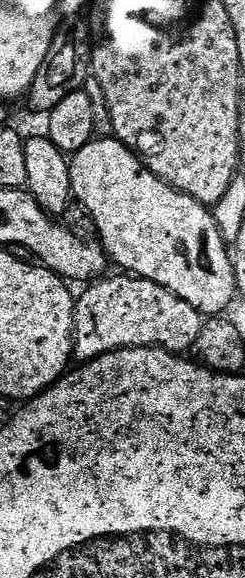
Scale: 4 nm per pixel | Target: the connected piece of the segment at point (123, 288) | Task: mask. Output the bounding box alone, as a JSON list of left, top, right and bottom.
[73,275,203,362]

